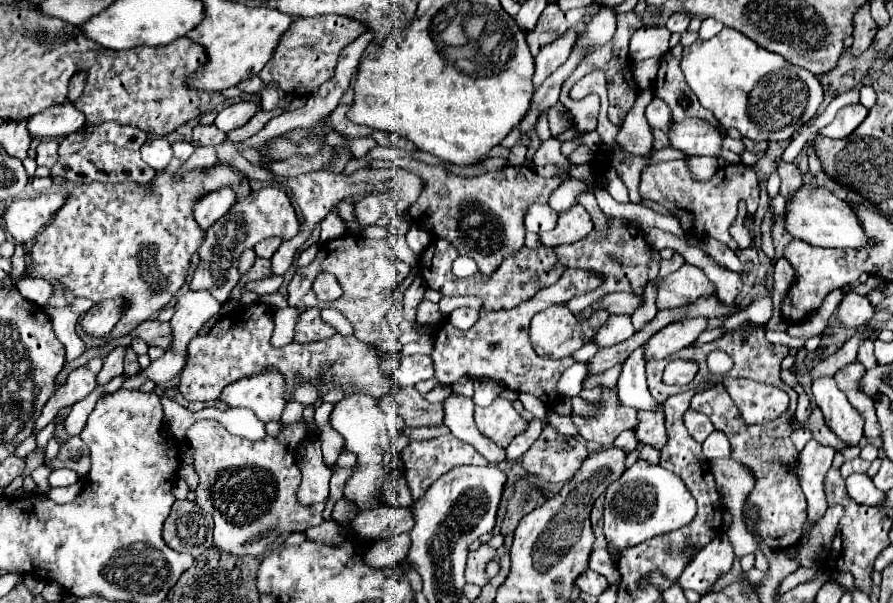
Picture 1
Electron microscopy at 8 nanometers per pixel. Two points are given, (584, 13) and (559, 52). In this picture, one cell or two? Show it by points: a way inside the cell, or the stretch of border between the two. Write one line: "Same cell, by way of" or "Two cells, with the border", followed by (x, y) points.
Two cells, with the border (534, 55), (539, 54), (547, 44), (552, 44), (564, 33), (568, 33), (568, 29), (577, 29), (579, 34)

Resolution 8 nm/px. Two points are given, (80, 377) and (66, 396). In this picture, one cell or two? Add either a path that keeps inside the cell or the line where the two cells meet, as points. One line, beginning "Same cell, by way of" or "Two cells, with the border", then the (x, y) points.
Same cell, by way of (71, 387)

